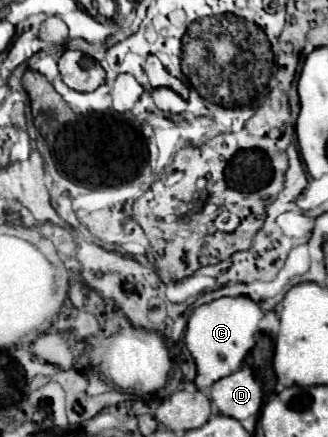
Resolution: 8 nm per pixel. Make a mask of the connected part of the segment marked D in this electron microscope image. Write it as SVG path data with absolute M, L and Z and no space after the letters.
M250 365L240 371L218 379L210 389L210 401L220 409L220 413L230 415L238 421L259 414L263 405L262 381L254 375Z

